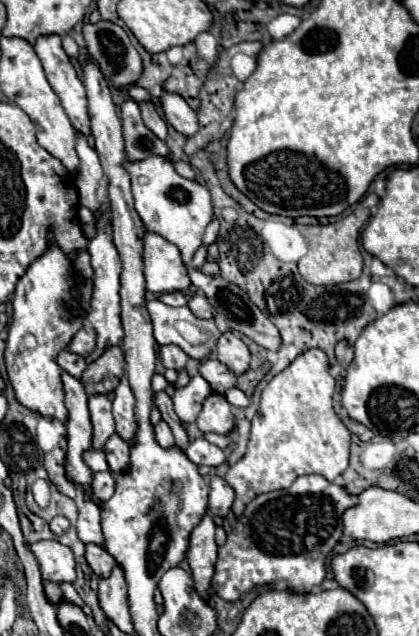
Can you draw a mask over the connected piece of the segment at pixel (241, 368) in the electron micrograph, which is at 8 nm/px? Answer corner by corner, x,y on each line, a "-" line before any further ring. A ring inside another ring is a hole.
229,331
229,333
223,333
217,341
217,359
223,365
227,365
229,371
233,371
233,375
241,375
249,369
251,355
247,345

